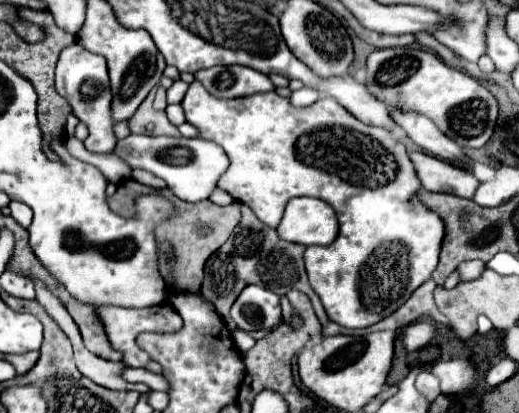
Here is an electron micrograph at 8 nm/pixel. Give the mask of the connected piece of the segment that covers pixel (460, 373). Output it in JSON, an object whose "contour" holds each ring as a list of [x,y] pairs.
{"contour":[[[467,360],[439,362],[431,372],[437,374],[443,392],[465,392],[475,384],[475,370]]]}

